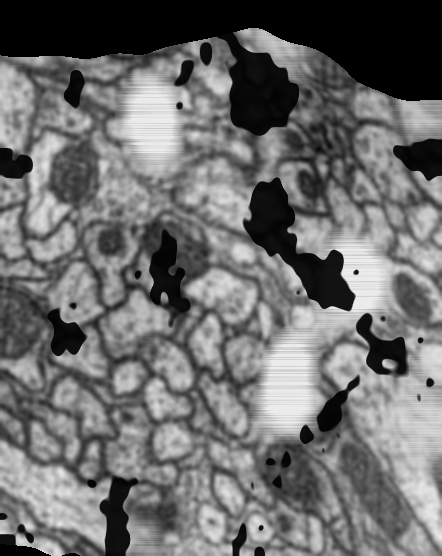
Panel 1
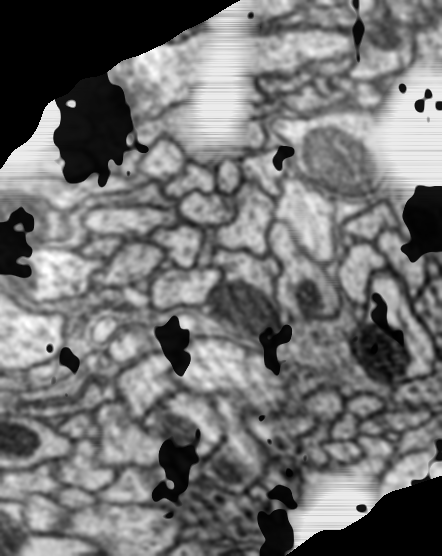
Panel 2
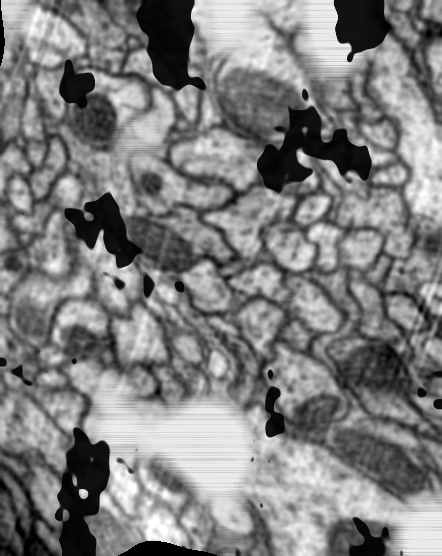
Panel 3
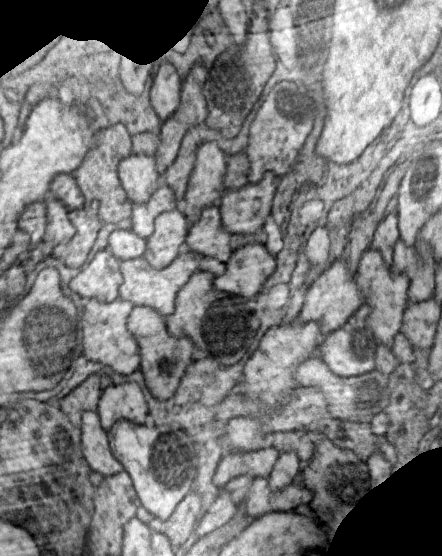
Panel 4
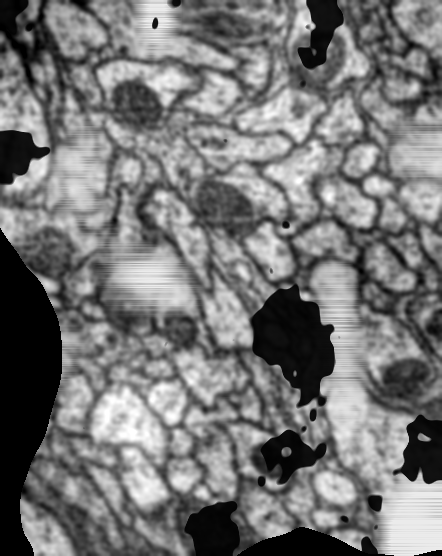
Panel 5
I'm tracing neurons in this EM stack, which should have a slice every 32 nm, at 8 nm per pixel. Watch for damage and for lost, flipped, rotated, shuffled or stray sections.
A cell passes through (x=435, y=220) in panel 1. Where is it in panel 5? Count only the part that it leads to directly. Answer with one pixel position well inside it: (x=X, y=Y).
(x=184, y=475)

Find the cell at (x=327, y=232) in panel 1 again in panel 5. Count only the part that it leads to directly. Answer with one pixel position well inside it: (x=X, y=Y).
(x=225, y=313)

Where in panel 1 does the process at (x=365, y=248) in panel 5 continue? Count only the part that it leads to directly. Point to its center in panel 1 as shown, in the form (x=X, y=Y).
(x=221, y=397)

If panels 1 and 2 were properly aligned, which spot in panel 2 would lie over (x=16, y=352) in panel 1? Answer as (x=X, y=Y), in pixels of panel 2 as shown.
(x=310, y=137)

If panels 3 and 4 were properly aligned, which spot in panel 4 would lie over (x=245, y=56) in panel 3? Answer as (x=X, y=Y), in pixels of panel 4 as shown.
(x=18, y=378)

